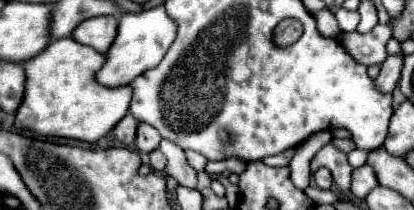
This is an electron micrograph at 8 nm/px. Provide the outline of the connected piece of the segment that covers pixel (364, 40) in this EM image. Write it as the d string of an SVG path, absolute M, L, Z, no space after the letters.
M376 25L370 33L342 33L340 41L346 47L346 51L362 65L370 67L370 65L382 65L382 61L386 61L388 53L386 53L386 41L392 37L392 29L390 25Z

